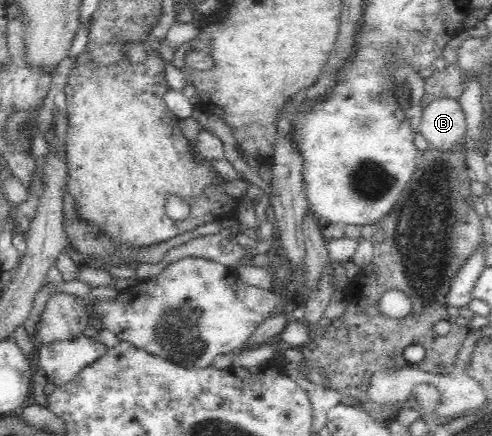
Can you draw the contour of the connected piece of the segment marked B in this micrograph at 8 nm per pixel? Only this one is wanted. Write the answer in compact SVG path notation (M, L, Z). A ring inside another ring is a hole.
M438 95L425 104L420 132L428 144L438 148L451 147L466 132L466 115L459 97Z

